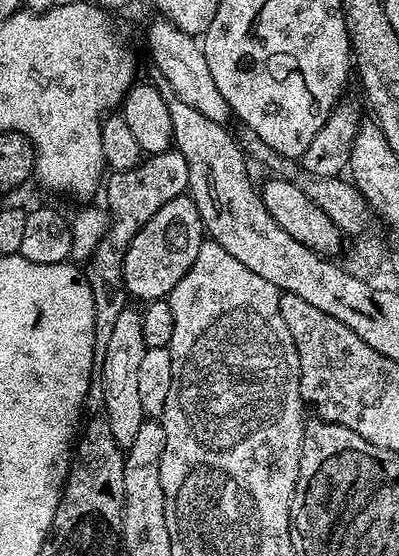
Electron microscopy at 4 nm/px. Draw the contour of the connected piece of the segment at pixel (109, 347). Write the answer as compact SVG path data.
M126 306L122 310L122 314L118 314L118 322L114 322L114 331L110 334L110 338L106 341L102 348L102 368L104 364L104 373L99 373L98 380L104 383L104 412L106 423L110 434L114 438L116 444L122 450L127 450L134 442L134 438L138 435L138 429L144 425L146 419L142 410L142 397L138 391L138 369L142 366L142 358L148 352L149 348L142 338L142 318L137 309L132 306Z

